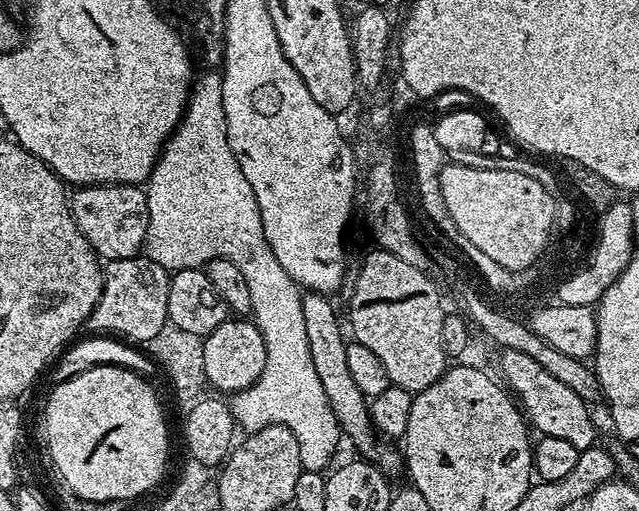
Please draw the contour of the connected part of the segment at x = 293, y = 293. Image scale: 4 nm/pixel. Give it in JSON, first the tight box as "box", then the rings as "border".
{"box":[144,70,344,472],"border":[[[217,70],[206,71],[199,79],[197,76],[197,78],[193,80],[190,99],[186,103],[186,112],[182,114],[182,119],[178,122],[178,127],[171,133],[170,140],[167,141],[166,146],[162,148],[162,156],[158,158],[158,164],[154,166],[154,172],[150,174],[144,190],[146,200],[148,201],[148,233],[146,234],[144,251],[152,261],[156,261],[156,265],[160,265],[165,271],[173,273],[182,270],[183,267],[201,268],[205,263],[213,259],[227,259],[228,261],[236,261],[236,265],[240,265],[240,270],[244,272],[244,278],[248,280],[248,290],[252,292],[252,319],[253,322],[258,324],[260,333],[264,337],[266,364],[264,365],[264,373],[260,373],[260,377],[253,385],[243,391],[233,392],[229,404],[230,412],[234,415],[235,424],[237,424],[241,430],[243,427],[243,432],[246,433],[259,431],[268,425],[284,425],[288,429],[292,429],[292,434],[296,436],[296,441],[300,441],[300,461],[302,462],[303,471],[325,472],[327,468],[335,462],[333,459],[334,454],[338,451],[338,442],[343,442],[344,436],[341,427],[338,426],[336,417],[330,412],[328,397],[324,397],[324,385],[320,385],[320,376],[316,374],[316,365],[312,365],[312,353],[308,349],[308,332],[304,330],[303,288],[299,287],[296,281],[292,281],[292,277],[288,277],[288,273],[284,273],[284,265],[280,265],[280,261],[276,261],[276,253],[272,253],[272,249],[264,237],[264,225],[260,221],[260,209],[256,205],[256,193],[252,193],[252,185],[248,185],[248,177],[244,177],[244,173],[240,173],[240,165],[228,145],[228,129],[226,128],[224,97],[222,96],[222,77]]]}

